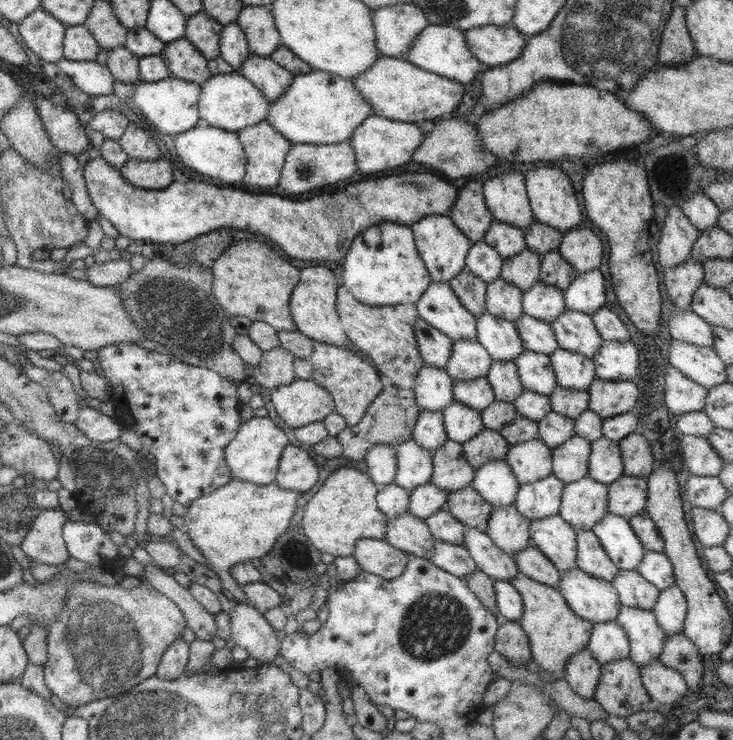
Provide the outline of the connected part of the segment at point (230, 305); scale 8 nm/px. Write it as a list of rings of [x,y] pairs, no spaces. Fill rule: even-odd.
[[[242,240],[230,246],[212,266],[212,293],[230,316],[247,316],[252,321],[266,322],[278,331],[297,330],[290,310],[293,289],[300,281],[300,270],[280,258],[268,244]]]

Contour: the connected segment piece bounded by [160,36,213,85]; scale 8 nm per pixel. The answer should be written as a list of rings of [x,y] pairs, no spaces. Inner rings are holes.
[[[185,36],[166,43],[160,55],[174,78],[203,85],[213,75],[207,58]]]

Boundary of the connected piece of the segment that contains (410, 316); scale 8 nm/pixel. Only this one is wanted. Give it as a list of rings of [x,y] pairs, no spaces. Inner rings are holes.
[[[342,284],[337,291],[336,306],[340,322],[352,345],[368,355],[374,361],[374,366],[377,366],[378,372],[388,376],[394,386],[401,389],[414,388],[416,375],[424,365],[414,328],[414,323],[419,316],[417,306],[412,303],[392,306],[360,304],[360,301],[356,300]]]

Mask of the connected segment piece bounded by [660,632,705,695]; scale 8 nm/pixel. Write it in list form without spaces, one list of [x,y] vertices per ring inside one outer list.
[[[683,632],[667,635],[660,653],[664,665],[677,670],[686,679],[689,694],[701,690],[704,681],[703,656]]]

